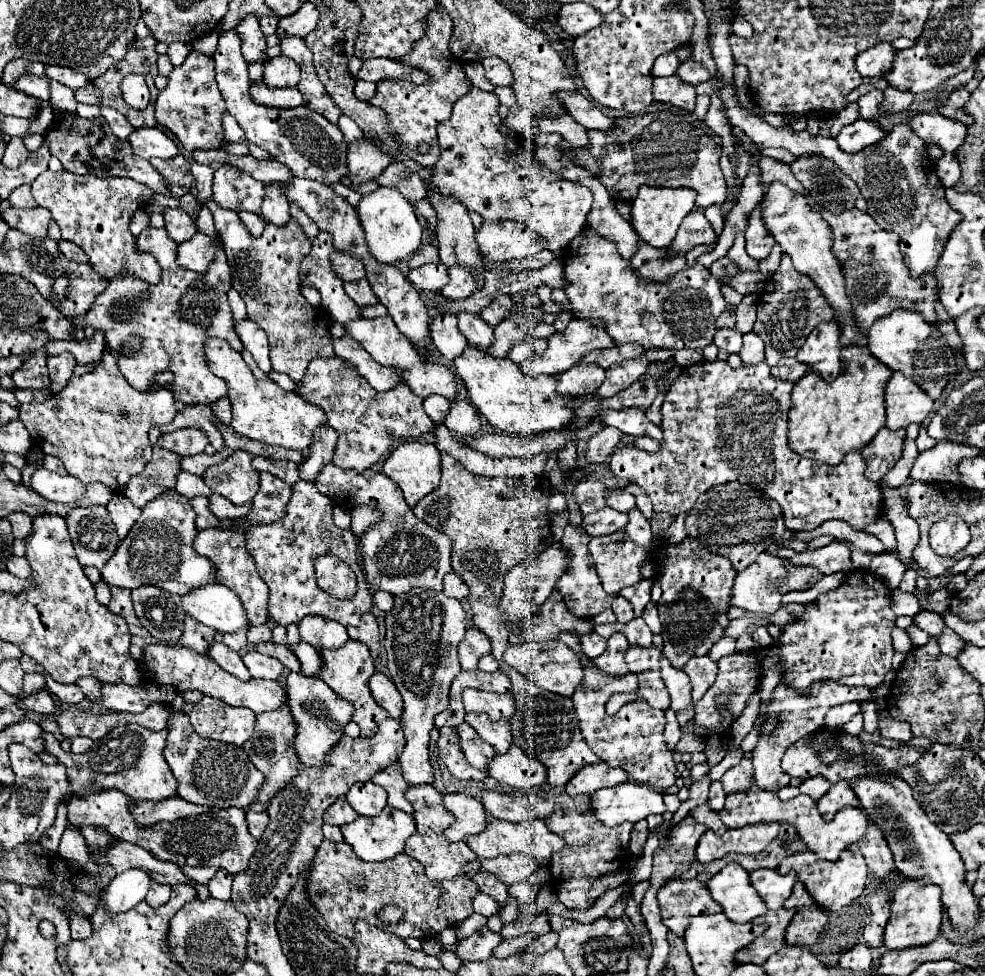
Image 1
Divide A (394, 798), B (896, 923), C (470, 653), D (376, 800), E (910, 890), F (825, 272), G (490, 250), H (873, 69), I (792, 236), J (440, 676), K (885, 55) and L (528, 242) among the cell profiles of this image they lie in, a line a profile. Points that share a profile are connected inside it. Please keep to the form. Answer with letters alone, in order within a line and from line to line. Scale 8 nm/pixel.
A
B E
C
D
F I
G L
H K
J

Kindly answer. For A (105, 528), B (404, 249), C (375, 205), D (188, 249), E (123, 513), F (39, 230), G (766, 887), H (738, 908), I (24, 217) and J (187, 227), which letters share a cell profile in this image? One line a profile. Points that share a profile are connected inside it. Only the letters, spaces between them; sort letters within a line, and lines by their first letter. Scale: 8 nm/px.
A
B C
D
E
F I
G
H
J

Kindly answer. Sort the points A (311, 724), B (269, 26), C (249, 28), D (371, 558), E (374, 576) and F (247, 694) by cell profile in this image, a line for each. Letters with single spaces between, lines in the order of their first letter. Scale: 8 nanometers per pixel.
A
B
C
D E
F

